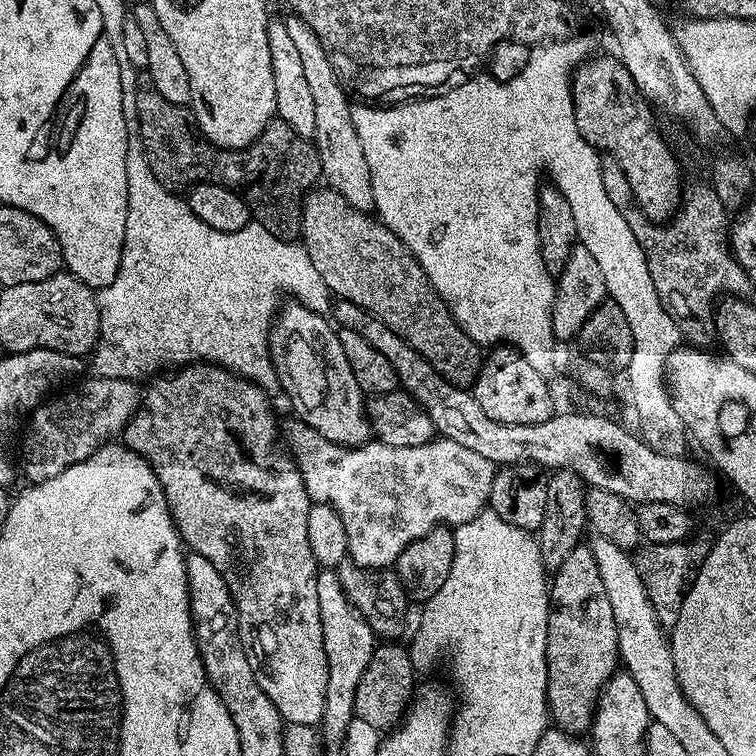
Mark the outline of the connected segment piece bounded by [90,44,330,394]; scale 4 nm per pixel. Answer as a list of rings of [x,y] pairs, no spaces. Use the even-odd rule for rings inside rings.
[[[126,45],[114,52],[122,78],[122,114],[126,118],[128,149],[126,150],[126,182],[128,209],[126,234],[122,246],[122,262],[110,286],[99,289],[100,338],[90,353],[93,373],[106,378],[139,381],[147,372],[159,373],[167,364],[183,366],[197,362],[218,364],[237,376],[252,381],[272,394],[280,388],[274,357],[268,353],[270,329],[280,300],[280,288],[289,288],[301,304],[320,306],[330,300],[322,274],[314,270],[314,262],[306,254],[303,243],[280,240],[270,230],[249,222],[237,232],[223,232],[206,226],[166,184],[157,184],[144,153],[138,122],[136,89],[138,72],[133,68]]]

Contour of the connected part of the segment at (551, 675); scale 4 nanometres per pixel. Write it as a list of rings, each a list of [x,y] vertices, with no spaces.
[[[591,547],[570,550],[566,562],[562,562],[560,569],[551,577],[548,593],[546,695],[548,715],[557,729],[571,734],[584,734],[591,729],[600,693],[608,679],[618,671],[619,629]]]

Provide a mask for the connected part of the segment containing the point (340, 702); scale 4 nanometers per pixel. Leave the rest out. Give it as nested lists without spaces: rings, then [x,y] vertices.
[[[334,570],[317,571],[316,581],[318,582],[318,614],[322,618],[322,642],[328,663],[326,706],[318,731],[325,749],[329,753],[339,753],[343,749],[347,728],[356,711],[354,696],[358,690],[358,682],[362,682],[362,674],[366,674],[366,666],[370,666],[370,658],[376,649],[378,637],[370,630],[366,618],[358,614],[350,598],[346,598],[342,590],[342,582],[338,580],[338,574]]]

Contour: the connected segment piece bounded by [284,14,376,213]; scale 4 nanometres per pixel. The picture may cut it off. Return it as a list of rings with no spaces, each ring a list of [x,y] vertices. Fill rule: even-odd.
[[[292,14],[289,17],[284,20],[286,34],[290,34],[294,46],[298,46],[302,70],[306,74],[306,82],[310,82],[310,95],[314,97],[314,143],[320,154],[323,179],[327,187],[342,194],[342,198],[346,198],[352,208],[371,213],[376,207],[374,186],[370,186],[370,168],[366,166],[362,144],[358,142],[358,130],[354,130],[353,109],[348,108],[349,93],[336,79],[336,72],[330,66],[328,55],[318,37],[299,16]]]

